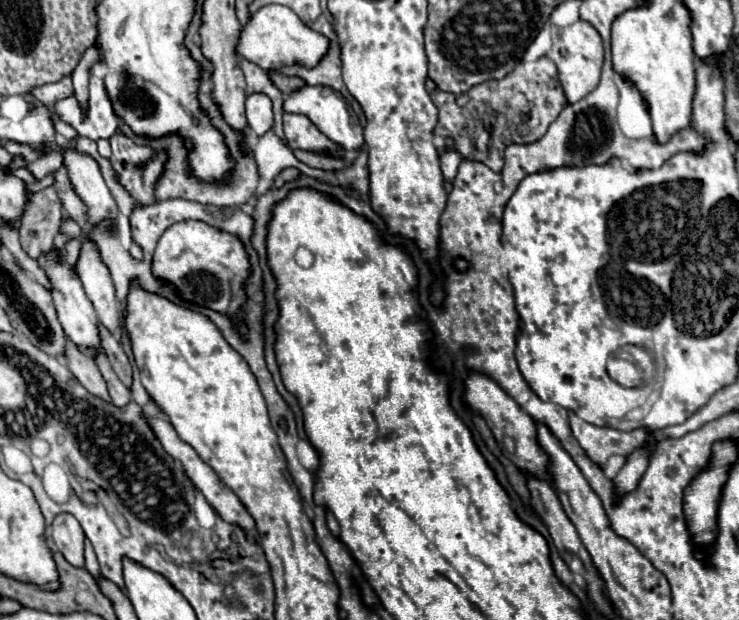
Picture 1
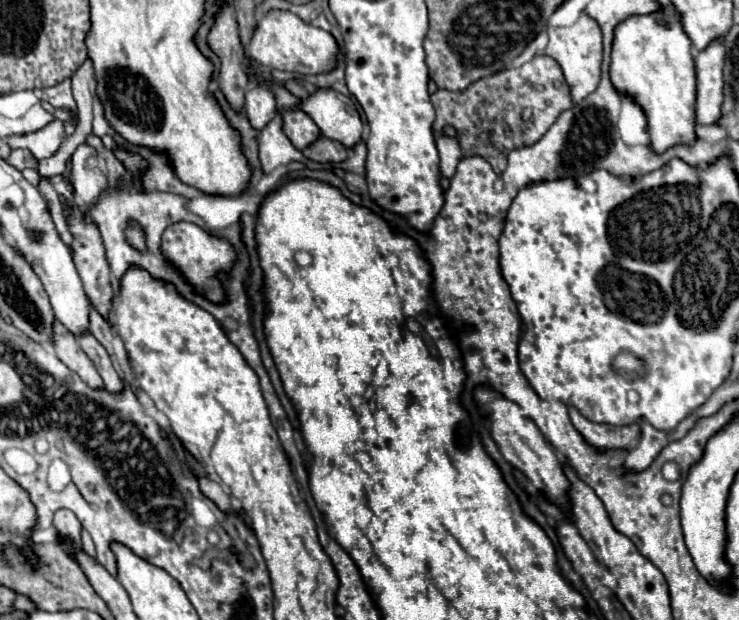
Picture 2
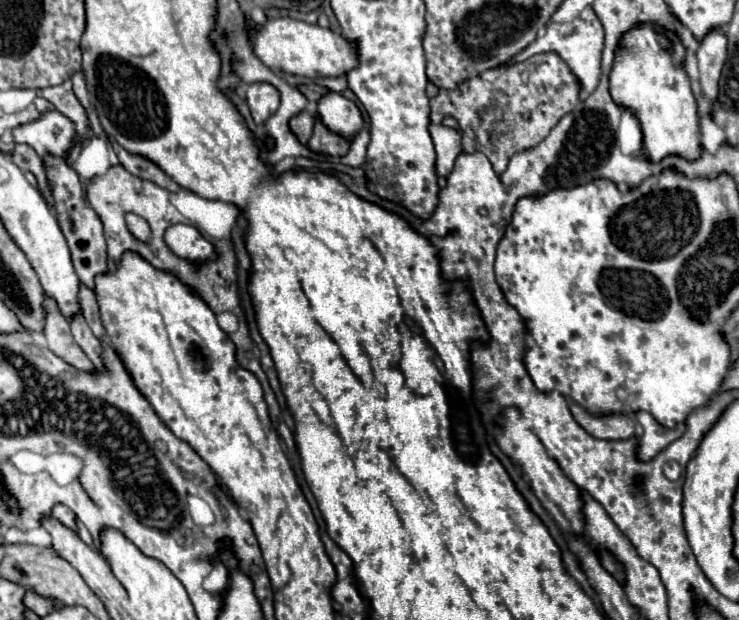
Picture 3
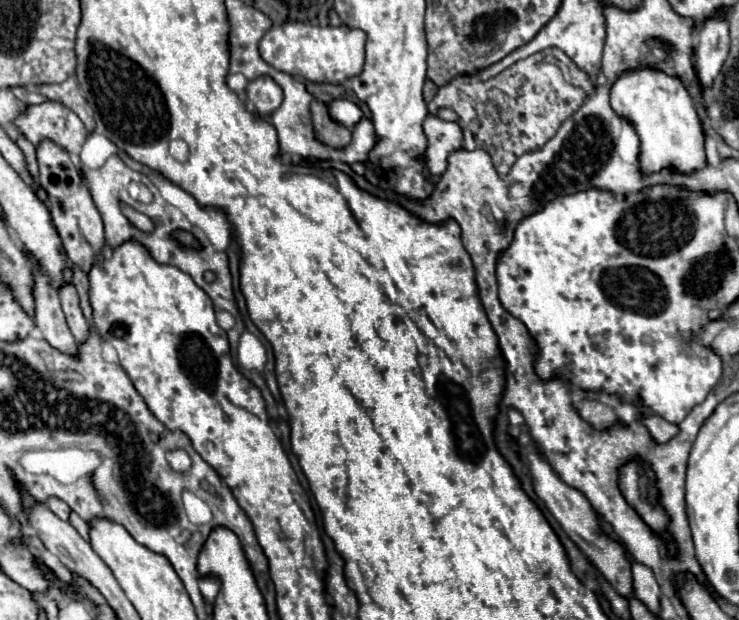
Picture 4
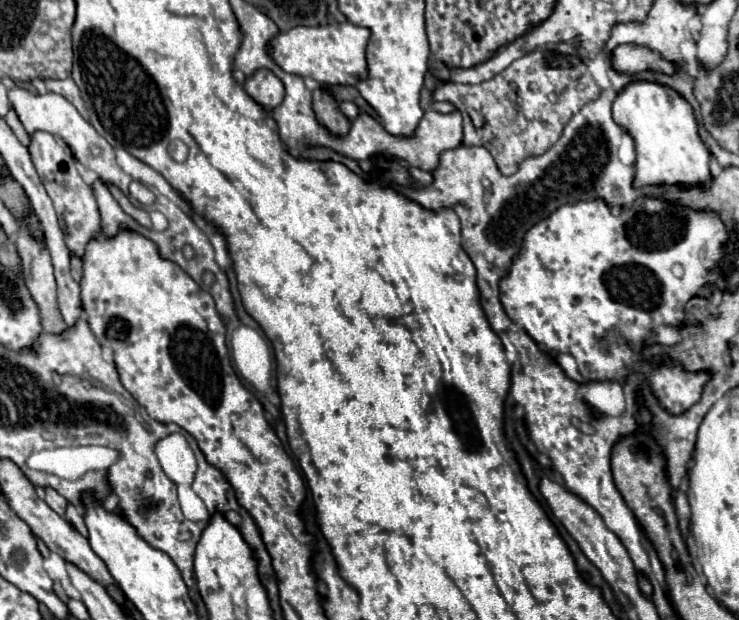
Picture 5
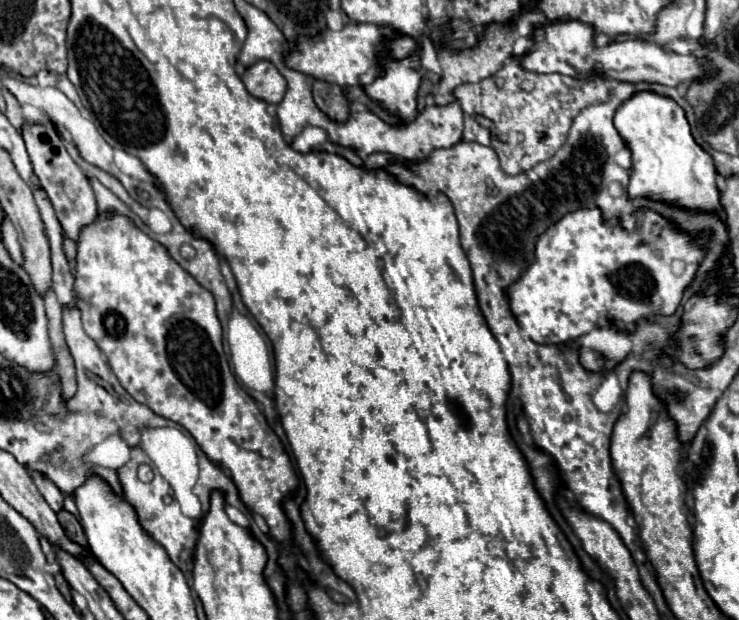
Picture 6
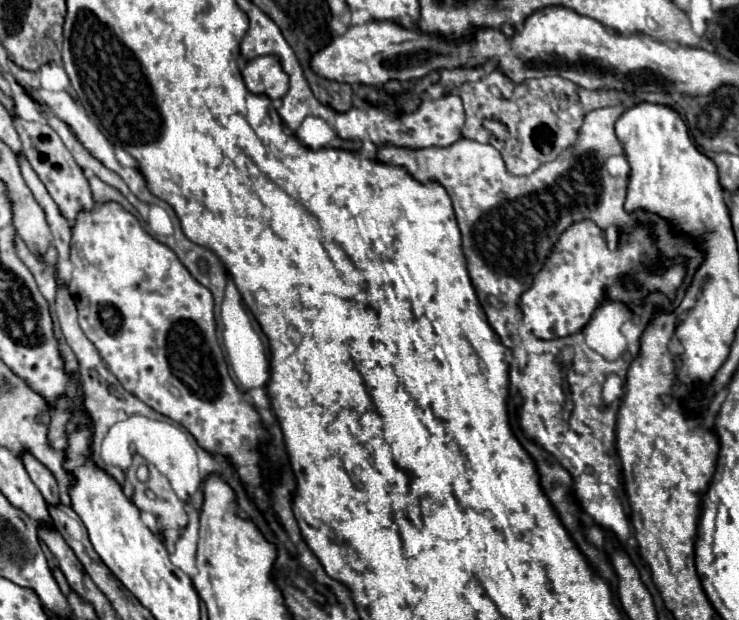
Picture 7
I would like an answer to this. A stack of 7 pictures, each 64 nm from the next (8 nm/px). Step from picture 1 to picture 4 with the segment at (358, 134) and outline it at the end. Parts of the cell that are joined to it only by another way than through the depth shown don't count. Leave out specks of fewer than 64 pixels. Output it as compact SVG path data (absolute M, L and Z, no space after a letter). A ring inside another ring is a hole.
M332 100L326 106L328 106L330 118L344 128L352 130L362 120L362 110L350 100Z

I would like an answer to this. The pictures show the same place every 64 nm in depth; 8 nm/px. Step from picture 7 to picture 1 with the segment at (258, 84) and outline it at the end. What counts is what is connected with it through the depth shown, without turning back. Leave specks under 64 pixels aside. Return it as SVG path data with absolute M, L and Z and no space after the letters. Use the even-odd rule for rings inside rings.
M252 94L246 98L246 118L248 128L258 136L264 136L272 128L272 102L264 94Z

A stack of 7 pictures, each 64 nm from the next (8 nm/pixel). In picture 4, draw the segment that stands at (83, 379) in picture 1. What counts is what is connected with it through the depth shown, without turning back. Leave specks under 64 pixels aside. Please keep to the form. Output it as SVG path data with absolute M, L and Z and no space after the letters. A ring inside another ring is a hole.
M28 256L28 260L32 262L32 268L36 272L36 326L40 328L44 340L70 356L78 354L78 342L74 340L62 306L60 306L60 298L58 292L48 284L48 280L44 280L44 276L40 276L40 270L36 268L36 262L32 260L32 256Z

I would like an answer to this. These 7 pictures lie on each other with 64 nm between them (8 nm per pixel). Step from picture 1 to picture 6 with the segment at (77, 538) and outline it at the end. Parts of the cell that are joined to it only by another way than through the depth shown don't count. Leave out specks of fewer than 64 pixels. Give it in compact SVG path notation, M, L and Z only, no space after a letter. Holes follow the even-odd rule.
M32 472L32 478L34 478L34 482L38 486L38 492L42 494L42 498L50 504L50 508L54 512L62 512L64 510L64 496L62 496L62 492L50 480L46 480L44 476L40 476L36 472Z

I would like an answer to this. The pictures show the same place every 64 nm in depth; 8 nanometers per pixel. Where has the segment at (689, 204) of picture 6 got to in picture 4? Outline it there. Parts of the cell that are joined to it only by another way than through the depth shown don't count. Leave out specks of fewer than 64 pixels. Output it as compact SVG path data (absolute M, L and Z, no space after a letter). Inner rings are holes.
M654 66L626 70L618 74L616 82L612 84L610 98L612 98L612 108L616 110L616 114L628 118L640 136L640 168L644 168L644 172L658 172L666 166L674 166L676 170L682 170L682 172L692 172L706 164L702 124L696 114L690 92L678 76L670 76L664 70Z

